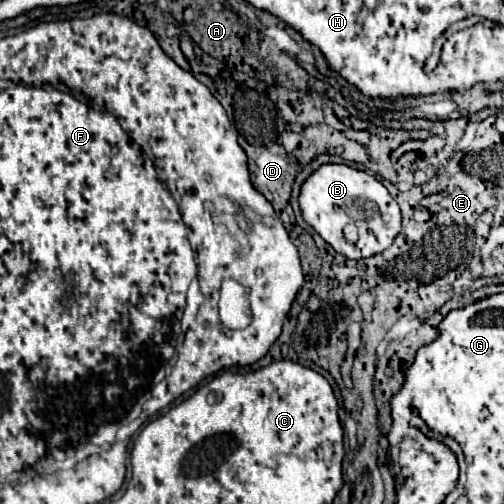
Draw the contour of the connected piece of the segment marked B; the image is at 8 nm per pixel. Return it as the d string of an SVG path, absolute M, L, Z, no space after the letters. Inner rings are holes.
M324 164L320 166L302 186L302 192L300 192L300 208L302 208L302 216L304 220L340 254L344 254L346 258L370 258L382 250L386 250L394 238L398 236L400 232L400 222L402 222L402 216L400 216L400 208L396 204L396 200L390 196L390 192L370 174L366 174L364 170L356 170L356 168L350 168L350 166L344 166L344 164ZM346 222L352 222L358 226L360 230L360 240L358 244L346 244L344 236L342 236L342 228Z

